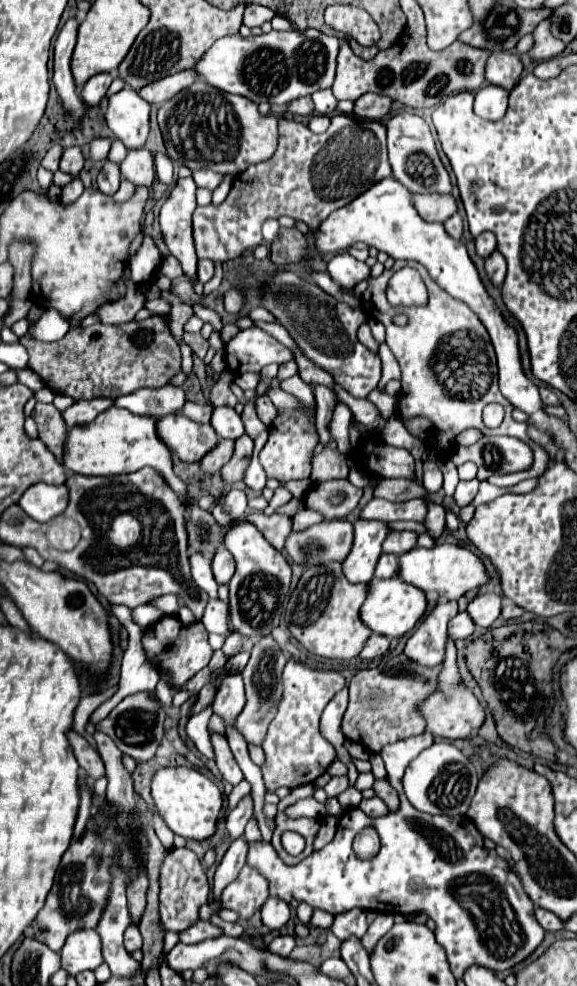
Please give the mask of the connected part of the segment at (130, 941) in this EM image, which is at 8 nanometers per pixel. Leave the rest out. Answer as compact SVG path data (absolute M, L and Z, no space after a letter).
M129 925L127 931L125 931L125 947L127 947L127 951L131 953L135 949L141 949L141 945L143 945L143 939L141 939L139 929L135 925Z

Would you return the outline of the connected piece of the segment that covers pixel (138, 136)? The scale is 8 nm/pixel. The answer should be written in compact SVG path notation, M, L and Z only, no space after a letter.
M125 87L123 91L109 97L105 119L109 129L125 143L127 149L139 149L145 145L149 133L149 111L151 105L143 101L133 89Z

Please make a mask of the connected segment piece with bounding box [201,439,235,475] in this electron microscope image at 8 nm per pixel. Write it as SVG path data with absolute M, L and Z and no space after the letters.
M219 439L217 445L201 459L203 471L205 471L207 475L219 471L219 469L231 459L231 455L233 455L233 445L235 445L233 439Z

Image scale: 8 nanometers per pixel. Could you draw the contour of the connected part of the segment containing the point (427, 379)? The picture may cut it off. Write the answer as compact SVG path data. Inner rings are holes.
M395 261L395 265L391 269L385 269L379 277L369 277L367 283L369 283L369 287L363 293L363 309L369 317L373 317L385 325L387 345L393 351L393 355L397 357L397 361L401 365L401 373L403 373L401 391L399 391L399 415L403 419L409 419L415 415L429 417L435 425L435 439L437 439L435 449L439 453L445 449L445 457L449 457L455 451L455 447L457 447L455 437L463 429L469 429L469 427L481 429L483 435L515 437L531 447L533 465L521 473L493 475L488 481L497 487L513 487L519 481L539 477L545 471L549 457L543 447L535 445L527 437L527 423L513 421L513 417L511 417L513 405L501 395L499 385L497 385L497 361L495 361L493 345L489 341L489 335L487 335L483 323L471 313L471 309L467 309L467 305L463 305L463 301L445 293L429 277L427 269L417 261ZM405 265L413 265L421 273L421 277L429 289L429 303L421 305L421 307L407 307L409 323L405 327L397 327L397 325L393 325L391 317L395 313L405 313L405 309L393 307L387 301L385 287L387 287L389 277ZM461 331L469 331L469 333L461 333ZM481 391L487 391L487 393L481 397ZM487 403L505 405L505 419L497 429L489 429L483 425L481 411Z

